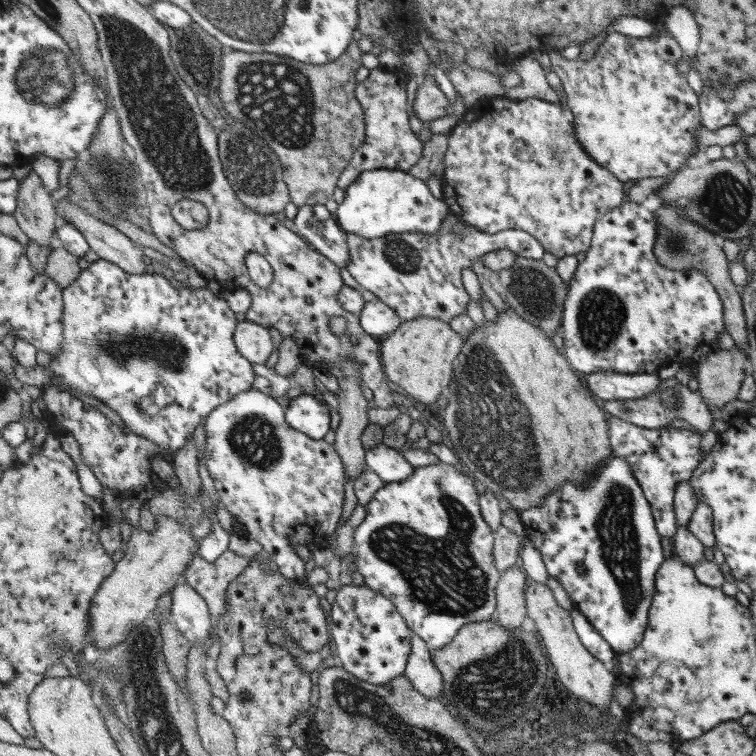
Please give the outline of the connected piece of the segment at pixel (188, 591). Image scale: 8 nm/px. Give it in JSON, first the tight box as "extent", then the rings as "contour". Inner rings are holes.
{"extent":[171,583,213,645],"contour":[[[179,583],[172,592],[171,618],[192,645],[204,642],[210,634],[213,617],[208,603],[189,583]]]}

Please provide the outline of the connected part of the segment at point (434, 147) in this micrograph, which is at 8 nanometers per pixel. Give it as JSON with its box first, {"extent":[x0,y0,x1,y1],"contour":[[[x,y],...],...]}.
{"extent":[408,135,449,183],"contour":[[[433,135],[430,141],[423,144],[423,156],[421,161],[408,172],[411,176],[423,180],[425,183],[429,178],[440,179],[443,181],[445,174],[445,158],[449,149],[447,135]]]}

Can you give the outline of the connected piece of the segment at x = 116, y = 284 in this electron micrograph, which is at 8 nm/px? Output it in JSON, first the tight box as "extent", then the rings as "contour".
{"extent":[15,259,255,456],"contour":[[[98,259],[91,263],[77,280],[73,281],[69,287],[64,290],[65,313],[63,314],[63,322],[65,322],[65,342],[63,342],[63,350],[52,356],[53,363],[49,368],[37,365],[36,368],[25,368],[19,364],[15,365],[16,378],[26,384],[35,386],[40,390],[51,388],[53,384],[60,383],[62,386],[67,385],[75,391],[83,394],[91,395],[103,402],[107,407],[115,411],[123,420],[126,426],[130,426],[133,431],[151,439],[151,441],[161,445],[163,449],[167,449],[175,456],[179,450],[183,449],[189,440],[191,440],[193,430],[199,425],[205,426],[207,417],[225,402],[231,401],[238,397],[242,392],[253,389],[253,380],[255,380],[255,370],[251,366],[251,361],[245,358],[236,345],[234,336],[238,328],[237,316],[235,311],[231,310],[230,303],[221,296],[214,296],[211,290],[207,288],[189,288],[188,286],[179,286],[168,275],[167,272],[154,274],[131,274],[114,263]]]}

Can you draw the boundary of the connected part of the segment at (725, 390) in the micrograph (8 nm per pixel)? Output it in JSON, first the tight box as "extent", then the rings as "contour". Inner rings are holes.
{"extent":[693,346,746,409],"contour":[[[733,346],[731,350],[719,350],[693,367],[696,371],[698,396],[708,409],[721,408],[738,396],[744,378],[746,352]]]}

